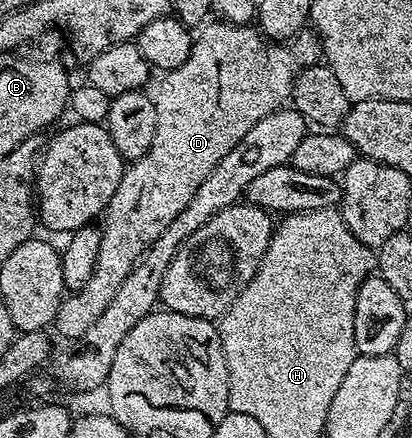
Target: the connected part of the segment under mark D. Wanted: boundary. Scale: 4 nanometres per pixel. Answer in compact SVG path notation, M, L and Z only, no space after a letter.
M214 20L197 31L188 60L180 64L180 68L165 71L163 78L166 79L158 94L153 95L156 104L156 137L152 140L152 148L148 148L143 158L124 170L120 188L116 188L100 222L102 239L94 275L83 290L63 301L52 323L55 335L58 333L62 338L73 340L85 339L88 328L92 328L108 304L112 304L117 289L120 284L124 284L124 280L128 280L135 264L145 256L152 244L156 244L156 240L160 240L168 224L172 224L172 220L176 220L176 216L188 208L192 196L196 196L196 188L204 184L208 172L212 172L212 168L216 168L216 164L220 164L220 160L224 160L224 156L228 156L228 152L232 152L240 140L244 140L244 135L259 120L283 109L290 102L290 93L298 73L309 66L319 65L322 57L322 39L310 28L283 43L265 37L254 24L237 26L231 22Z

